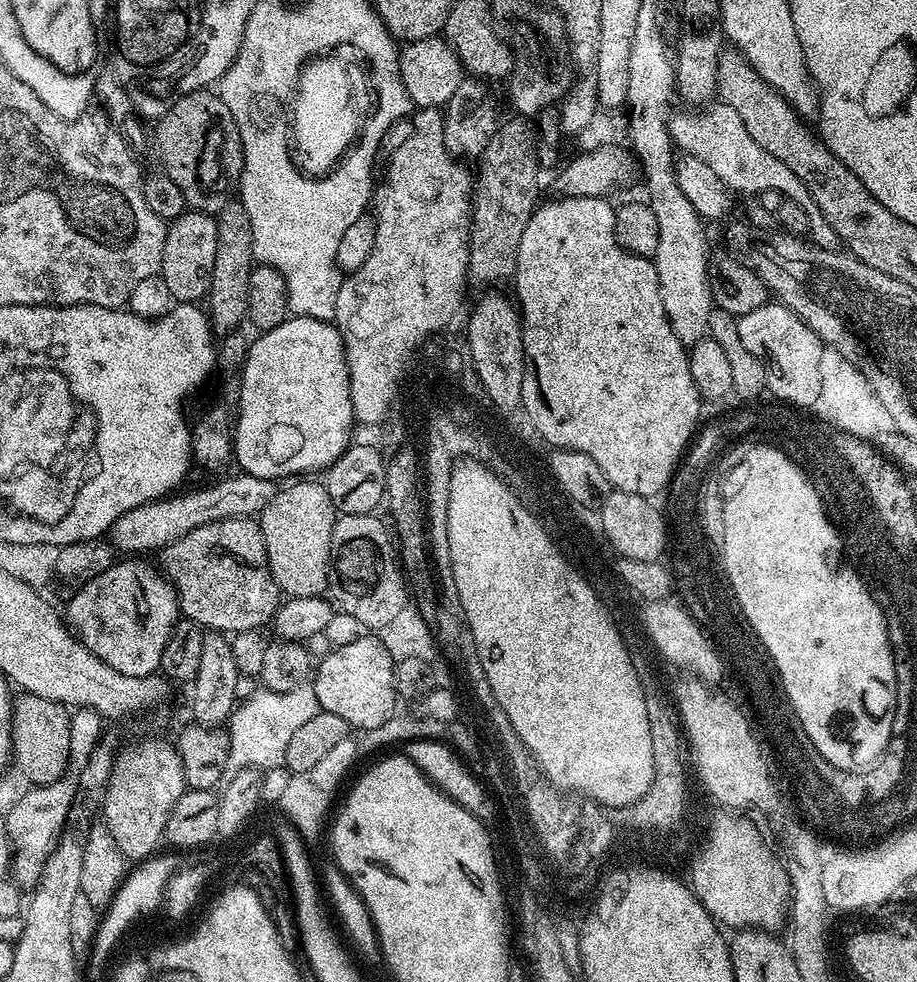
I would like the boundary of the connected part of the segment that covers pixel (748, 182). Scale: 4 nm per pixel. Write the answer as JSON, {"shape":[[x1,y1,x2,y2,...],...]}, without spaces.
{"shape":[[721,100,712,106,712,110,700,113,697,120,692,116,682,116,669,125,667,129,673,145,681,153,704,162,733,193,757,196,762,191,777,190,783,199,793,201,803,208,808,216,808,224,812,223,812,212,818,211,818,206,806,184,790,166,779,161,768,150,763,150,754,141,746,124,732,106]]}

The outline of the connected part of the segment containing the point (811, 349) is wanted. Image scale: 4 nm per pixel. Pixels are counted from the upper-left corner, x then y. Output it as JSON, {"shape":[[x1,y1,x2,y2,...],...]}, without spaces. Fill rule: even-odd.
{"shape":[[765,302,762,307,750,310,750,314,739,317,736,325,742,344,769,361,766,377,780,396,801,403,815,400,820,387,819,349,816,344,819,338,789,308,779,302]]}

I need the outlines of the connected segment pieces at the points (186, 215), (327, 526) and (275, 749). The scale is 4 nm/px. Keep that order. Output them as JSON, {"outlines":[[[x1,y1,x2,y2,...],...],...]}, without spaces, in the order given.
{"outlines":[[[185,210,177,220,168,224,166,242,162,246,162,266,158,275,166,282,173,301,200,302,207,297,217,250,216,220,209,213]],[[300,478,289,488,281,487,273,498,264,507,258,517,262,530,262,538,266,542,266,558,270,566,270,574,279,586,285,597,310,598,311,596,324,596,330,588,330,569,334,564,334,549,332,547,332,531,336,525,338,515,334,502,330,498,327,487,320,484,316,478]],[[312,686,271,692,261,687,248,701,237,703,232,709,232,715,226,721,228,733,228,768,259,768,267,770,283,765,286,746,299,728,314,714,322,711,316,689]]]}

